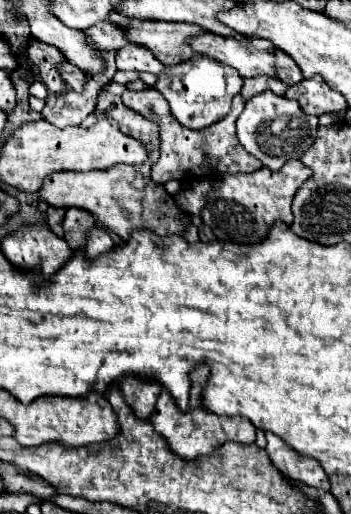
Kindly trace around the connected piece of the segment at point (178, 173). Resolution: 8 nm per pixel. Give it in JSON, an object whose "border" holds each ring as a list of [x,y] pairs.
{"border":[[[155,88],[143,90],[143,92],[127,90],[121,98],[135,112],[159,122],[161,156],[159,156],[157,164],[151,170],[151,178],[157,184],[167,184],[171,180],[191,184],[191,182],[195,182],[199,178],[219,178],[219,176],[225,176],[225,174],[247,174],[247,172],[255,172],[255,170],[259,170],[263,166],[255,156],[251,156],[239,144],[239,140],[235,136],[235,120],[239,118],[239,114],[243,112],[243,106],[245,106],[245,102],[243,102],[243,98],[239,94],[233,98],[231,112],[223,120],[219,120],[213,126],[203,128],[203,130],[189,130],[189,128],[181,126],[175,120],[175,116],[171,114],[165,96],[161,92],[157,92]]]}

